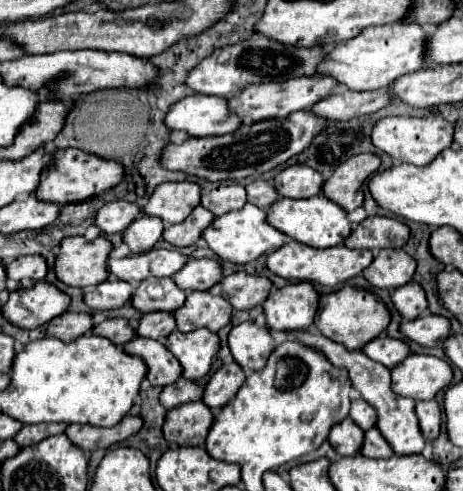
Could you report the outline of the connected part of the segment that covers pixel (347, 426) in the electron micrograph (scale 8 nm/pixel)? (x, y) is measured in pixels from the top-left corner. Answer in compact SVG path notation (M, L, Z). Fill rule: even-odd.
M350 417L342 419L342 423L336 423L328 435L328 443L340 455L358 455L362 441L364 441L364 431Z

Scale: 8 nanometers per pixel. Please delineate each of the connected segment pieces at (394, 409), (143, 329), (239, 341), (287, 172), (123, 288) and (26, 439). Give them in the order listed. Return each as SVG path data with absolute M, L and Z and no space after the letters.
M290 331L288 335L292 335L292 339L296 339L298 343L302 343L306 347L322 351L334 367L348 371L352 387L358 389L360 397L376 409L376 413L378 413L376 427L396 455L418 455L418 453L422 453L426 441L418 429L418 419L414 413L414 399L402 399L400 395L394 395L394 391L390 387L390 369L386 369L382 363L370 361L362 351L348 351L346 347L326 339L324 335L312 335L308 331Z
M166 311L146 313L146 315L140 317L136 335L138 337L148 337L148 339L164 341L174 329L176 329L176 321L174 321L172 313L166 313Z
M246 321L238 327L232 327L228 335L228 347L234 361L244 371L260 371L274 349L274 339L266 327L258 327L256 323Z
M290 165L274 177L274 187L280 197L306 199L322 191L324 177L306 165Z
M108 279L104 283L86 287L82 291L84 291L84 303L90 309L98 309L98 311L118 309L118 307L126 305L128 299L132 297L132 287L118 279Z
M40 423L40 425L30 425L30 427L22 427L16 435L14 441L18 443L18 447L28 447L34 443L40 443L42 439L50 437L50 435L60 435L64 433L66 423Z

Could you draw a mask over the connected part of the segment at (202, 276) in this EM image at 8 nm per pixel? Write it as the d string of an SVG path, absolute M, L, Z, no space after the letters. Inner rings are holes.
M190 259L172 279L184 291L208 291L222 279L222 267L214 259Z

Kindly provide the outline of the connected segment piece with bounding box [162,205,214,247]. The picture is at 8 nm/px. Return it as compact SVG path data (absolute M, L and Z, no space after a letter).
M198 205L198 207L194 207L194 211L190 213L190 217L186 221L166 227L162 233L162 239L174 247L194 245L212 219L214 219L214 215L210 211L206 211L202 205Z

